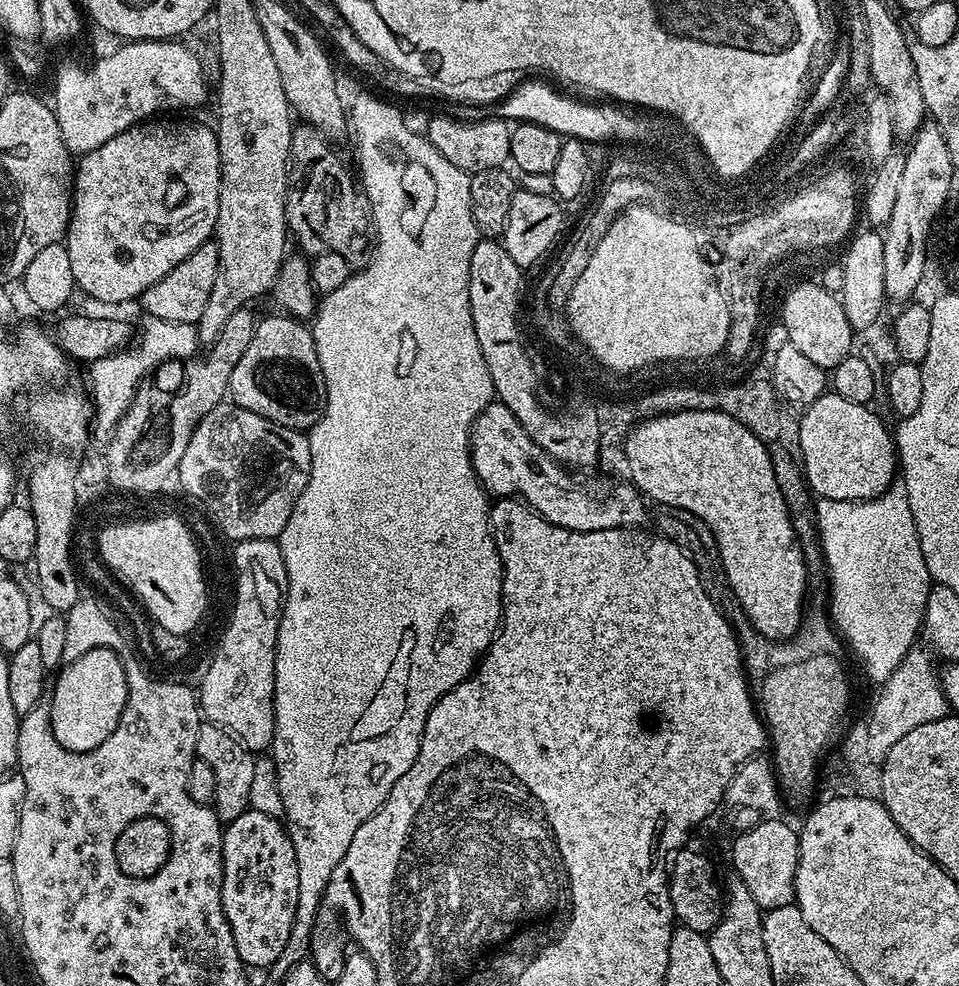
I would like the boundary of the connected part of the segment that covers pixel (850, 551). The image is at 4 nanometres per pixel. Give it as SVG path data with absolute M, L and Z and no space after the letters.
M893 482L886 492L872 500L821 500L815 501L816 528L820 531L820 545L824 551L824 562L828 565L830 577L830 620L837 633L844 635L848 648L860 659L864 672L875 682L883 682L892 671L906 658L906 654L917 643L924 622L924 611L928 595L934 583L930 570L926 570L926 558L922 558L922 546L918 542L918 530L914 526L914 514L910 514L910 502L906 498L906 486L903 482Z

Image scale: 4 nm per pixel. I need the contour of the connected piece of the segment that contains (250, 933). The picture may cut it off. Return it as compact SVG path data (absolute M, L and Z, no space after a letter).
M249 810L243 812L238 818L227 821L222 842L222 910L226 914L226 922L230 922L230 934L234 934L234 950L238 950L238 958L242 958L245 966L252 970L255 968L267 970L274 962L278 961L282 950L285 949L286 942L289 941L290 928L294 923L294 918L300 912L300 894L298 858L294 858L294 846L288 837L287 827L277 817Z

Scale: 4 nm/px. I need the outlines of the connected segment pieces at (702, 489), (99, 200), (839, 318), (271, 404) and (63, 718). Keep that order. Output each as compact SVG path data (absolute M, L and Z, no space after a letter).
M694 409L655 415L637 423L629 431L623 446L628 462L627 475L649 501L656 498L672 500L672 504L692 508L692 512L704 516L705 522L712 524L716 536L720 536L722 562L728 564L728 585L756 634L772 640L792 637L799 630L800 618L805 611L808 571L770 462L769 445L726 412Z
M172 120L169 124L152 124L156 122L141 122L134 128L128 128L122 134L110 138L110 142L102 142L98 150L90 150L79 157L74 168L74 191L72 194L72 216L68 220L66 243L70 254L70 270L74 270L74 282L77 289L104 304L124 304L127 300L135 301L150 286L154 286L178 262L190 258L198 246L209 243L213 239L218 218L218 198L220 197L220 151L218 138L211 127L204 124L179 124Z
M819 282L800 284L788 292L784 300L784 332L787 343L798 346L810 362L820 368L831 370L852 351L854 329L846 322L846 312L840 305L837 293L828 292Z
M275 315L257 319L254 338L250 338L250 346L246 346L230 374L228 396L242 410L262 414L278 426L307 430L318 423L326 406L326 382L318 362L316 339L303 319Z
M95 648L74 662L64 664L57 676L48 700L51 730L64 749L70 749L72 753L88 753L104 744L121 720L129 694L123 659L112 648Z

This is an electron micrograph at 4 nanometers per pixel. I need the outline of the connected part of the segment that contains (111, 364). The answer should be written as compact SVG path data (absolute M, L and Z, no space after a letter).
M150 315L143 317L140 328L138 324L138 339L122 352L113 356L104 356L101 360L91 361L87 383L90 385L90 399L94 405L94 428L98 433L111 433L122 418L122 414L130 406L137 388L145 383L147 372L155 370L159 364L167 360L187 361L197 355L198 341L196 325L170 322Z

